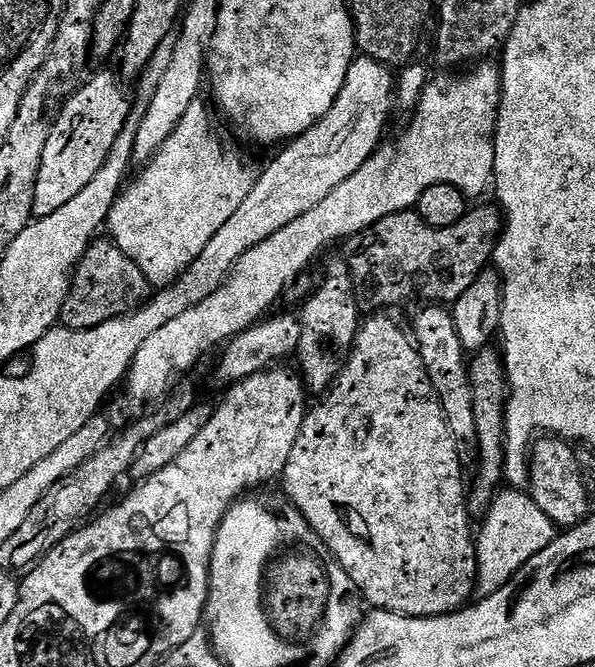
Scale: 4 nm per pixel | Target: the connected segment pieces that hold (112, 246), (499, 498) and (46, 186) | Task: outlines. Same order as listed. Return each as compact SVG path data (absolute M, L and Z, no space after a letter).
M93 239L85 250L84 257L76 265L72 282L68 285L68 296L60 311L59 323L76 332L93 328L119 316L127 316L150 296L150 285L142 270L138 270L133 260L122 254L122 250L113 240L100 239Z
M501 489L492 500L491 510L483 517L483 526L476 536L476 566L477 566L477 595L489 596L509 581L518 572L521 566L546 548L558 535L558 529L553 521L534 503L529 493L525 491Z
M100 72L93 78L89 84L84 84L68 101L64 104L64 109L60 112L60 117L55 117L54 123L49 127L48 137L46 138L46 150L42 150L42 166L38 170L38 182L34 186L34 210L32 211L33 217L39 218L41 216L49 216L54 214L54 210L62 210L62 206L66 206L66 202L70 202L70 198L76 197L81 190L86 190L86 186L90 186L90 182L94 178L94 174L98 174L98 170L102 170L102 166L106 162L106 156L110 154L110 148L114 146L114 142L118 139L118 134L122 134L122 126L126 126L128 117L132 115L133 101L128 100L128 96L124 93L122 85L116 81L117 73L112 72Z

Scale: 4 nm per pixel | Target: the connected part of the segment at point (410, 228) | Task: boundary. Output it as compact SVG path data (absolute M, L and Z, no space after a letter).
M488 204L481 208L473 207L462 219L454 222L454 226L445 228L430 226L414 210L390 214L369 228L359 239L347 241L346 259L357 297L365 309L372 308L368 310L392 310L388 308L396 308L415 296L421 296L424 302L451 306L458 298L462 298L462 294L466 294L466 290L470 290L474 278L478 278L478 274L489 267L503 230L504 217L501 209L496 206L491 208Z

